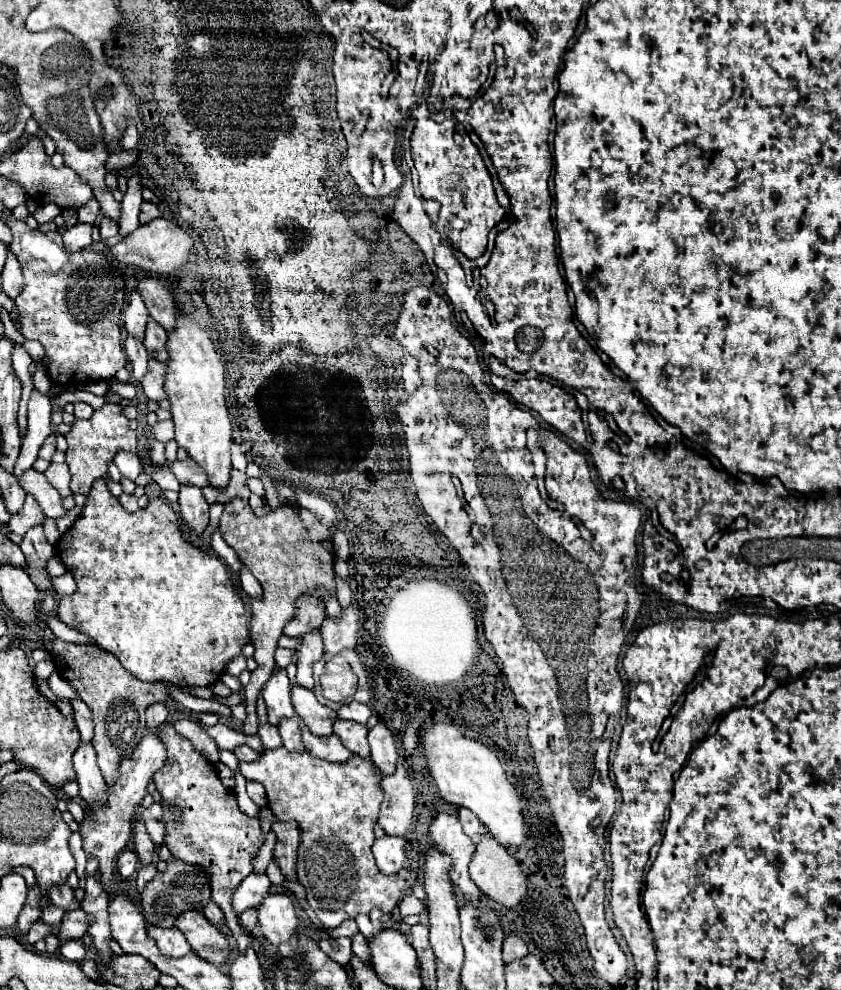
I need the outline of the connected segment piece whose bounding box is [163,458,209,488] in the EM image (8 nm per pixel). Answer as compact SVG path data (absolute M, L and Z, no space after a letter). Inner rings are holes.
M187 458L185 462L165 462L163 466L167 466L167 468L171 468L173 470L173 474L177 476L177 480L181 482L181 484L195 484L195 486L199 486L199 488L203 488L203 486L209 486L209 476L207 476L207 472L203 472L197 464L195 464L195 460L191 460L191 458Z

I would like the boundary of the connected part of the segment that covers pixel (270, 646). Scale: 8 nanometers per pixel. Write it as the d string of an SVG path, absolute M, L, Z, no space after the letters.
M235 498L225 504L219 530L225 542L237 552L241 562L249 568L249 572L263 586L263 600L251 600L253 604L253 620L251 620L251 644L255 646L253 658L257 660L257 670L251 672L251 680L243 690L247 720L243 726L243 734L257 734L257 714L255 702L263 684L269 680L275 660L273 652L277 648L277 640L283 634L285 624L293 618L295 600L301 594L317 596L317 586L325 586L335 594L335 572L333 572L333 534L337 528L327 528L319 524L319 520L301 506L281 506L277 512L269 512L263 518L257 518L251 512L247 500Z

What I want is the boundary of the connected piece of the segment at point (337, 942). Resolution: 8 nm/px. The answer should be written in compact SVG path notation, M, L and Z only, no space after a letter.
M321 938L319 948L341 966L347 966L351 960L351 938Z

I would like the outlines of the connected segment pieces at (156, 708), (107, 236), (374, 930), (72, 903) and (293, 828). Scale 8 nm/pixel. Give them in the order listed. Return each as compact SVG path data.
M151 704L151 706L147 708L147 728L149 728L149 730L159 728L159 726L165 722L165 718L167 718L167 708L165 708L165 704Z
M107 216L101 218L99 230L101 230L101 240L103 240L103 242L113 242L113 240L117 240L117 236L119 236L119 226L117 226L115 222L111 222Z
M359 914L359 918L355 918L355 922L357 922L359 932L361 932L367 940L371 940L373 936L377 936L377 934L381 932L381 928L379 928L377 924L373 924L373 922L369 920L369 916L365 916L365 914Z
M53 884L51 888L49 888L49 900L55 904L55 906L59 906L59 908L63 908L65 912L67 910L75 910L75 908L81 908L81 904L73 898L73 888L69 886L69 884Z
M273 822L273 832L277 834L275 860L281 866L281 872L289 882L297 880L297 848L299 848L299 826L295 822Z

